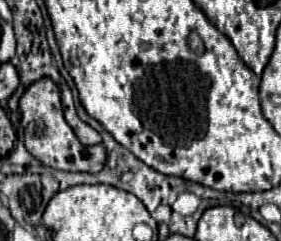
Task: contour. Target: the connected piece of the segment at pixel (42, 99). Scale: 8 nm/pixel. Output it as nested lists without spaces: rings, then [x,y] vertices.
[[[42,78],[26,88],[20,98],[20,114],[22,114],[22,128],[24,128],[24,144],[26,150],[38,158],[44,166],[66,170],[66,172],[90,172],[96,174],[106,164],[106,148],[104,144],[84,146],[76,138],[74,130],[64,120],[64,110],[60,102],[60,88],[50,80]]]

